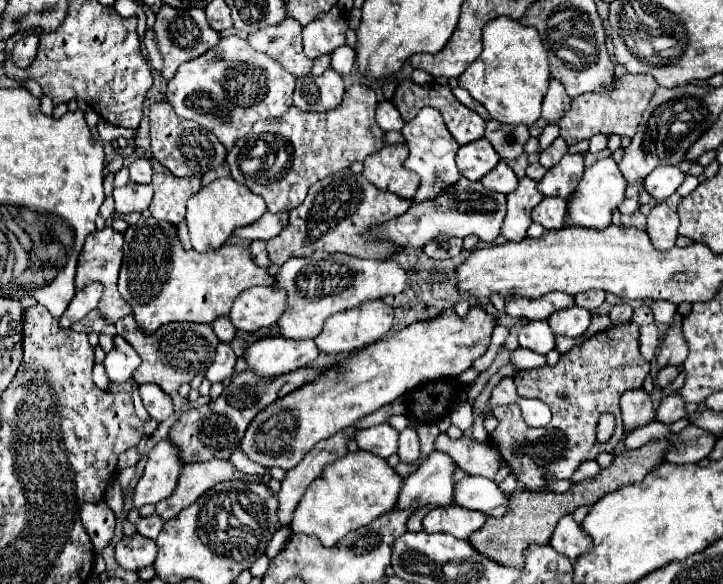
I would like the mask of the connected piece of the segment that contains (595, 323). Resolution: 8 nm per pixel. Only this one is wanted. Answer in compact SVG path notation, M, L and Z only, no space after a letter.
M604 313L604 315L592 315L592 321L590 321L590 327L586 329L586 333L582 333L584 339L588 337L594 337L596 333L604 331L604 329L610 329L614 323L610 321L610 317Z

